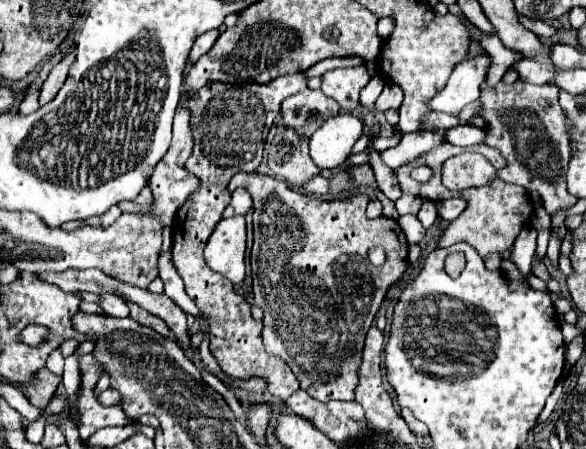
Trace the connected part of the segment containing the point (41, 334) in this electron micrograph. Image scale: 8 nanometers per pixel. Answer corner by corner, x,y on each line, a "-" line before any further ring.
28,325
22,329
20,333
20,341
28,347
40,347
42,343
48,341
48,329
42,327
42,325

